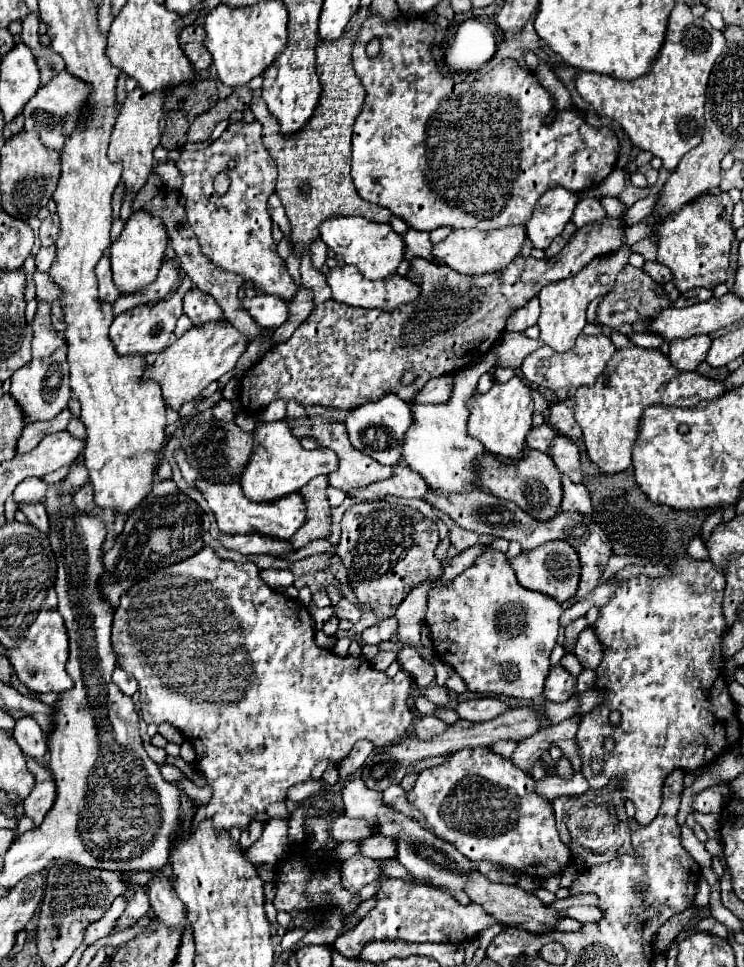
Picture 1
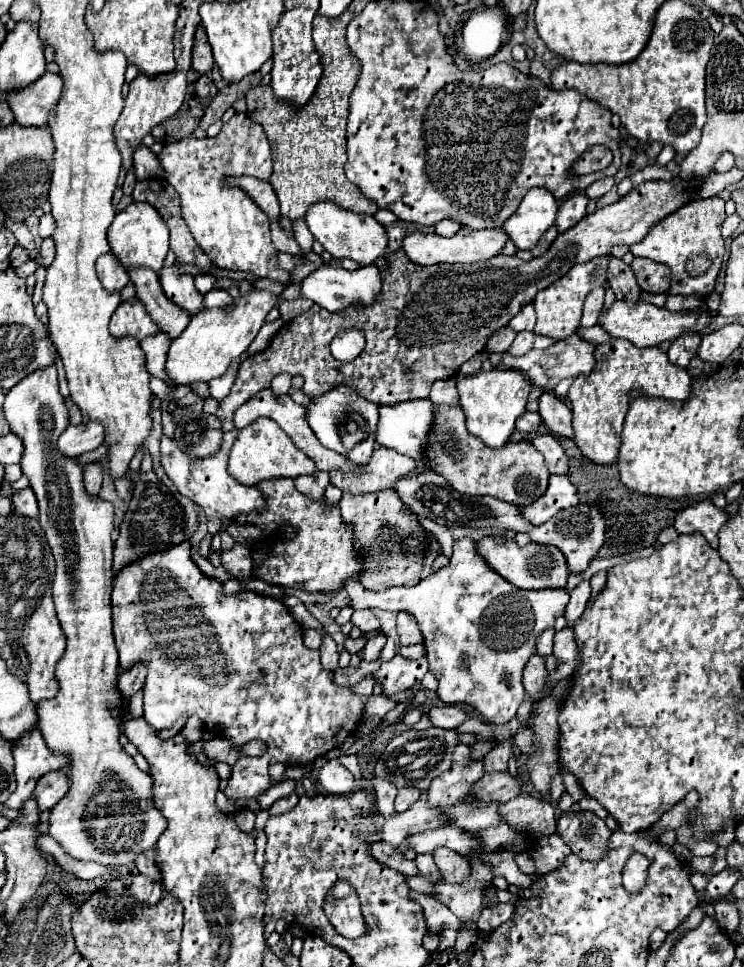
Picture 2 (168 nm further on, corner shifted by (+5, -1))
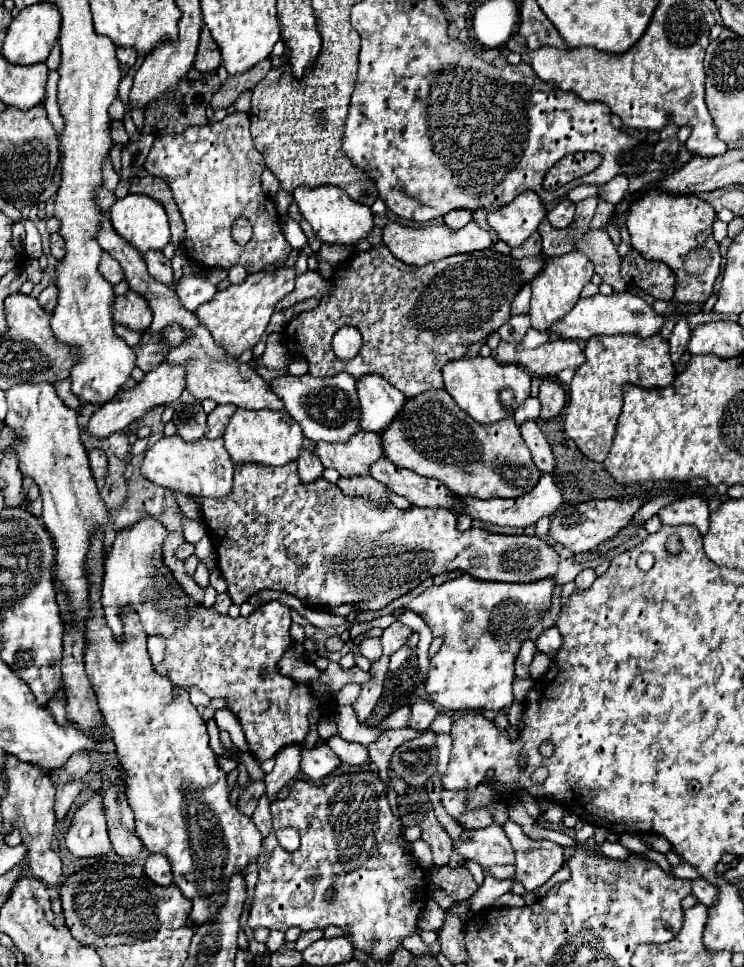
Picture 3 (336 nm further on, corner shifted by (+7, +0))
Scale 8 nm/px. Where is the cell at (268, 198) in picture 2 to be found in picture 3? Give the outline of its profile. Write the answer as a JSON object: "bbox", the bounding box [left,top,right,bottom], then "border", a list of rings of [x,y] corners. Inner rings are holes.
{"bbox":[262,169,280,197],"border":[[[264,169],[264,173],[262,173],[262,189],[270,197],[274,197],[280,189],[280,183],[278,183],[278,179],[274,177],[274,173],[270,169]]]}

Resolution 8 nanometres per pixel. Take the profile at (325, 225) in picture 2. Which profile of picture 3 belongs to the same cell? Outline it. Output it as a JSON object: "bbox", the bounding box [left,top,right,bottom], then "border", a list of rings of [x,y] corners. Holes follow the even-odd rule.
{"bbox":[292,185,374,245],"border":[[[324,185],[324,187],[298,187],[292,193],[294,201],[298,203],[298,209],[302,213],[302,217],[312,225],[316,237],[322,243],[330,243],[330,245],[356,245],[360,241],[364,241],[372,227],[374,227],[374,215],[370,211],[370,207],[352,201],[344,191],[340,191],[334,185]]]}

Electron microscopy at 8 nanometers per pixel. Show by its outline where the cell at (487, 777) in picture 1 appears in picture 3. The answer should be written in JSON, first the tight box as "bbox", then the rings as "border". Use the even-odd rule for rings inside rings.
{"bbox":[438,735,452,777],"border":[[[438,735],[438,775],[442,777],[446,773],[448,761],[450,761],[450,749],[452,749],[452,737],[450,735]]]}

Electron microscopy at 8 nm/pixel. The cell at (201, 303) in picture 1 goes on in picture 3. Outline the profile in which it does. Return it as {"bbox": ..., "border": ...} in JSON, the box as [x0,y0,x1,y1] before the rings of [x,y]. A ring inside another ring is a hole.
{"bbox":[144,251,176,289],"border":[[[148,251],[148,253],[144,253],[144,259],[146,259],[146,265],[148,265],[148,273],[158,283],[164,283],[172,289],[176,287],[176,277],[174,277],[172,265],[170,265],[170,259],[166,259],[162,255],[162,251]]]}

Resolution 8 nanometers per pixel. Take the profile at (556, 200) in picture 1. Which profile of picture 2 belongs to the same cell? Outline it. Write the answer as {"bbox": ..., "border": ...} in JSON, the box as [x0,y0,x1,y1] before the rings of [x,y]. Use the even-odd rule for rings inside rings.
{"bbox":[502,188,558,250],"border":[[[534,188],[520,202],[518,210],[504,222],[502,230],[520,250],[530,250],[554,224],[558,204],[548,190]]]}

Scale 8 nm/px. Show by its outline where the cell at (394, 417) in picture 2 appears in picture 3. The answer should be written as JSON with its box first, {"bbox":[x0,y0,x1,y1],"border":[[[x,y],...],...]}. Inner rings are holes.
{"bbox":[358,375,404,433],"border":[[[368,375],[358,381],[358,397],[362,407],[362,429],[382,433],[392,425],[404,407],[404,393],[394,389],[386,379]]]}

